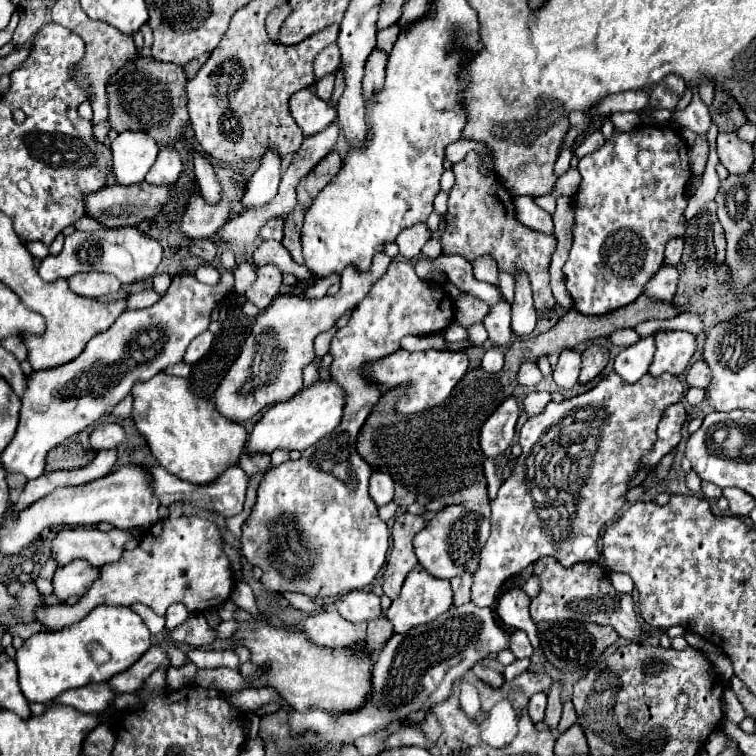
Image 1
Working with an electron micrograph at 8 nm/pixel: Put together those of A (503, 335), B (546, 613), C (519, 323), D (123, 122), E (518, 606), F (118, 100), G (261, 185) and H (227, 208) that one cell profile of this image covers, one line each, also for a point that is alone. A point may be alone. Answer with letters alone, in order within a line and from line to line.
A
B
C
D F
E
G
H

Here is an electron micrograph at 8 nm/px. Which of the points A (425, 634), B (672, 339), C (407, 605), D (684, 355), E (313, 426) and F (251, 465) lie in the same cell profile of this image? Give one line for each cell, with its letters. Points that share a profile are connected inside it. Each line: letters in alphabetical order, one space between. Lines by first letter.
A
B D
C
E
F

